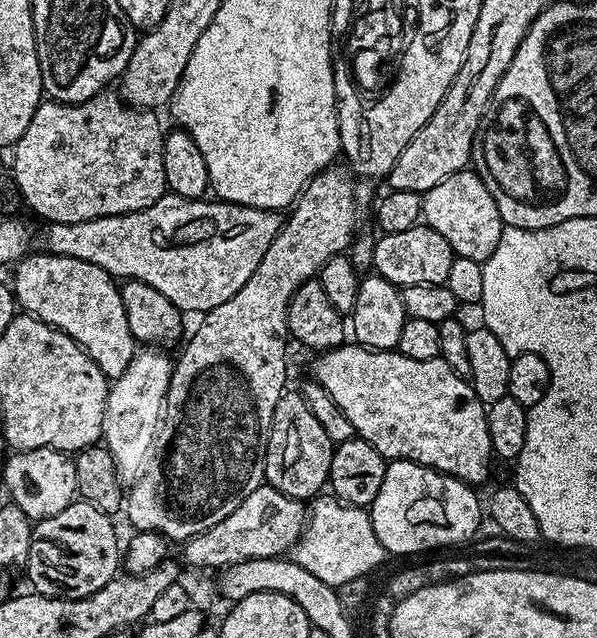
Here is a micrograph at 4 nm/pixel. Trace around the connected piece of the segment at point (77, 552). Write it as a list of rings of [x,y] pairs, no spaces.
[[[74,501],[62,513],[54,513],[54,517],[39,520],[33,526],[30,541],[30,557],[26,574],[35,590],[42,595],[55,599],[85,599],[90,593],[98,593],[102,585],[115,579],[122,567],[122,539],[116,536],[113,516],[94,509],[94,505],[83,501]]]

